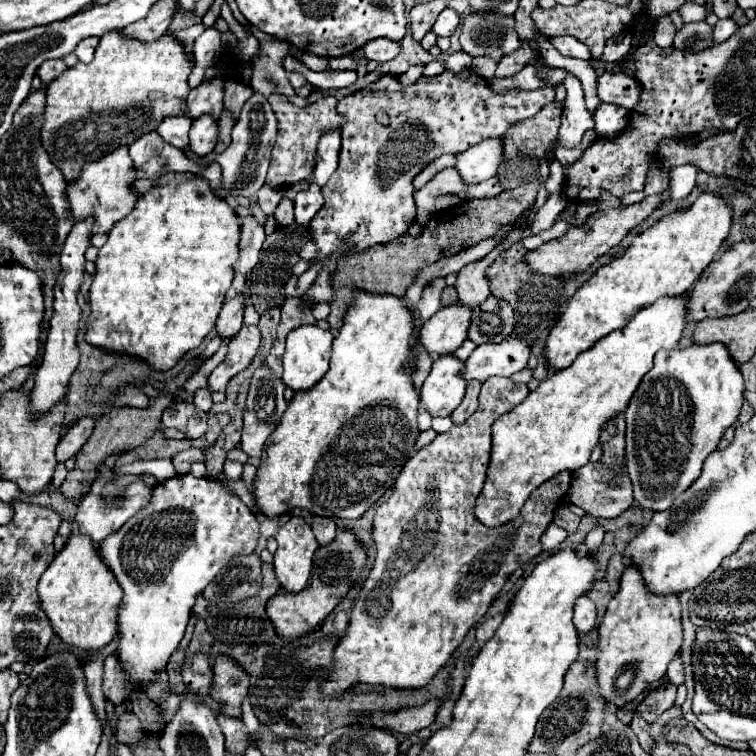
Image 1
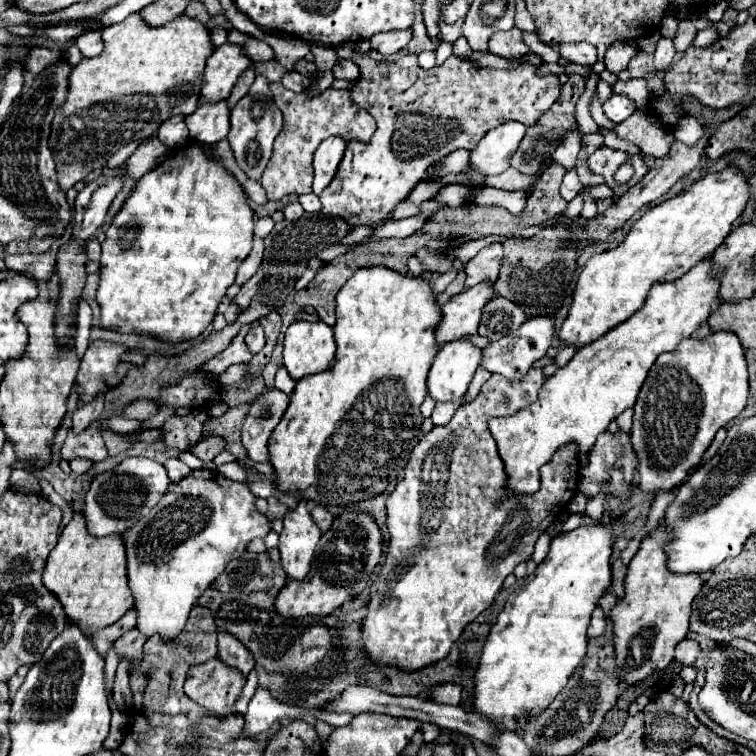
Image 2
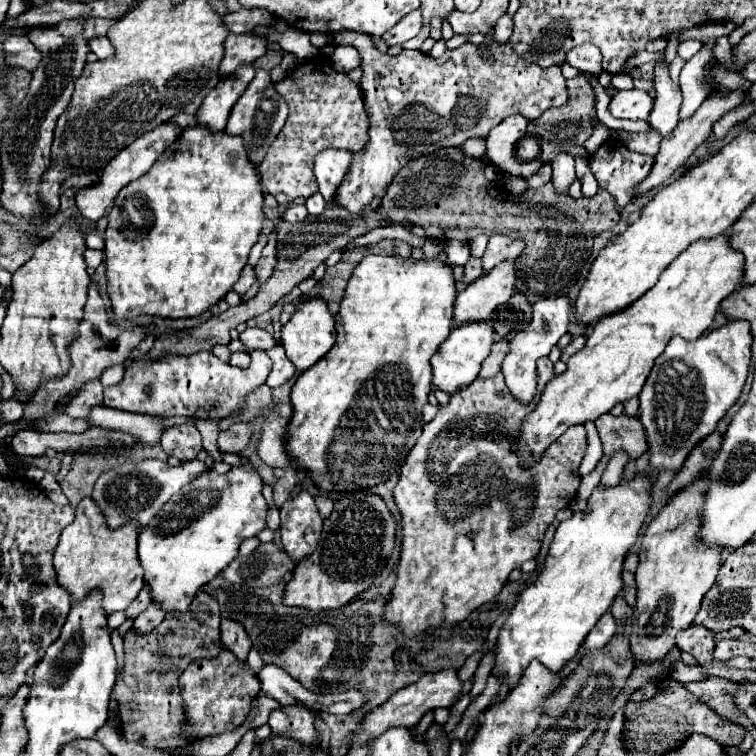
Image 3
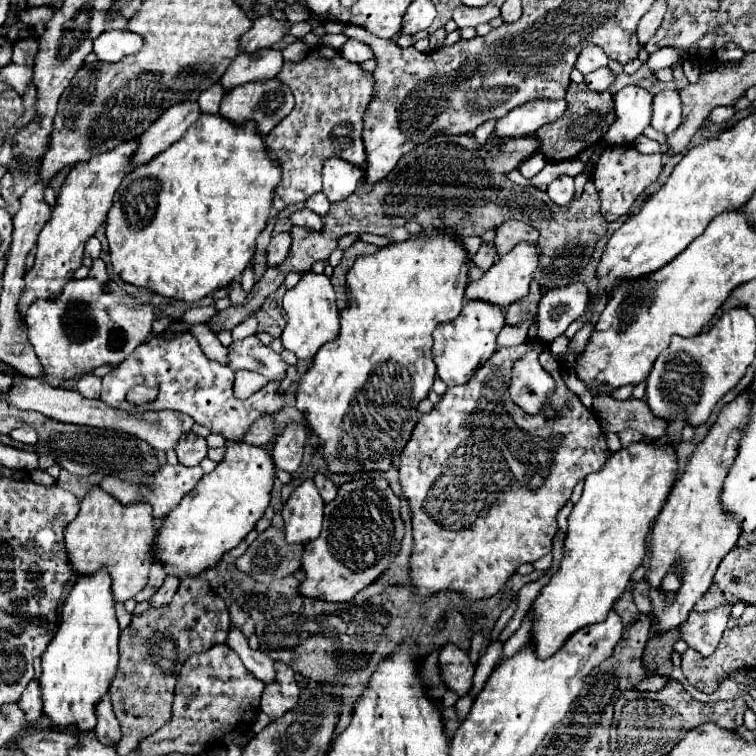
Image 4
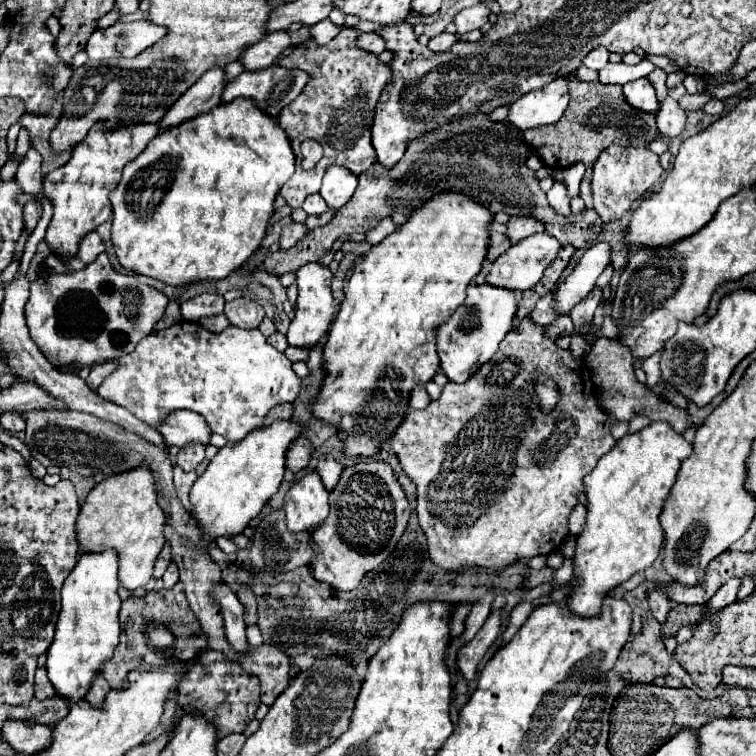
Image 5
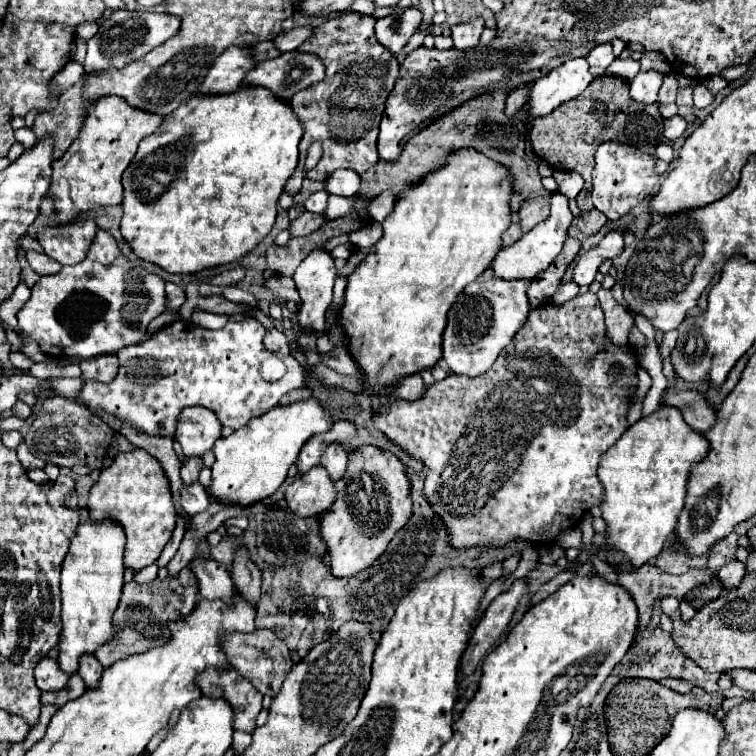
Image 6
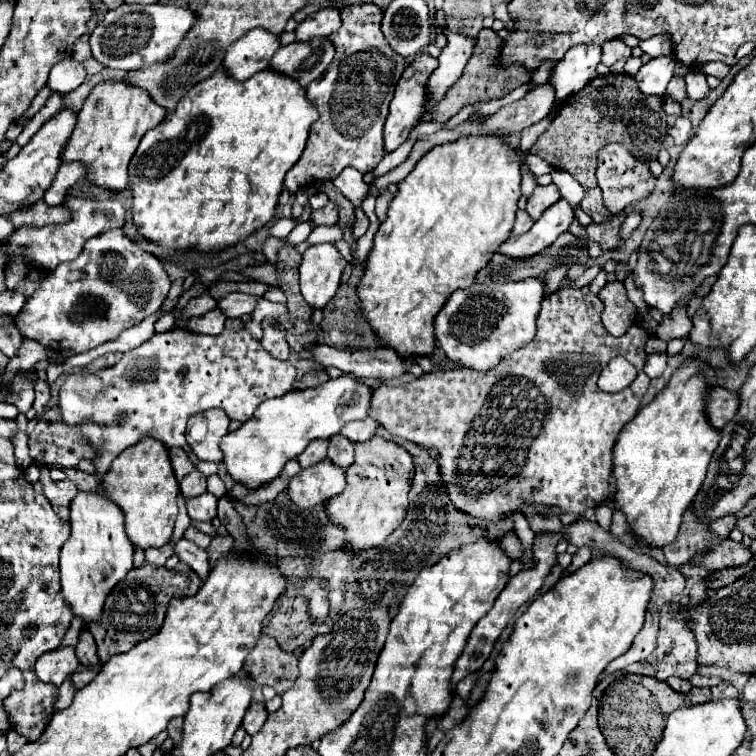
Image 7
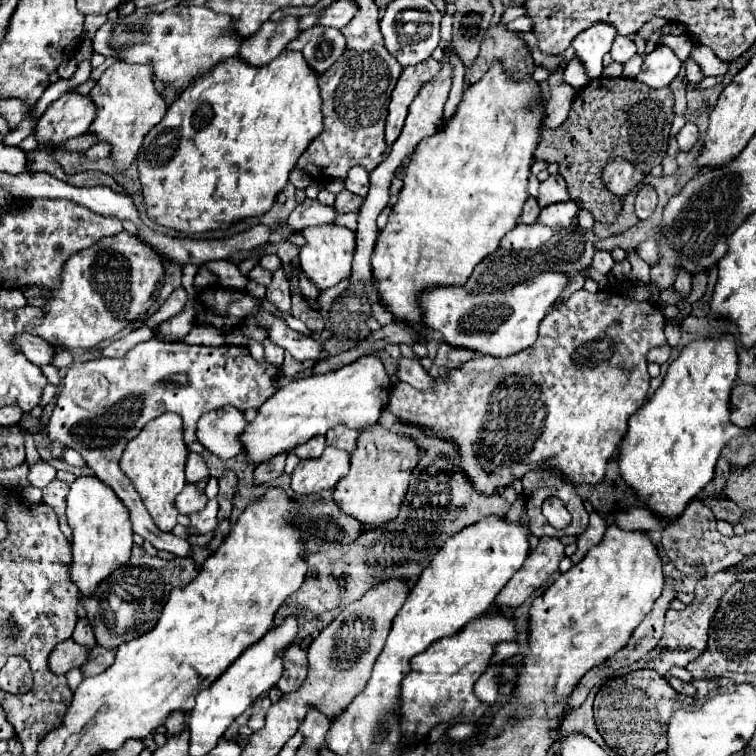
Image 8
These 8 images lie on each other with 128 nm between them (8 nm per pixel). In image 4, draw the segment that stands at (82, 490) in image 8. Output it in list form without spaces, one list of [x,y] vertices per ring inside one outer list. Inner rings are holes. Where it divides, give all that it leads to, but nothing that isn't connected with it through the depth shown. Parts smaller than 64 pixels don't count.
[[[100,568],[96,576],[78,576],[76,584],[72,586],[72,592],[68,594],[62,606],[58,632],[48,644],[46,652],[42,654],[40,686],[42,686],[42,698],[44,698],[44,714],[48,714],[56,726],[78,726],[80,730],[92,730],[96,726],[94,706],[106,694],[106,690],[110,688],[112,676],[116,674],[118,638],[120,638],[120,628],[114,614],[112,578],[108,576],[108,572],[104,572],[104,568]]]

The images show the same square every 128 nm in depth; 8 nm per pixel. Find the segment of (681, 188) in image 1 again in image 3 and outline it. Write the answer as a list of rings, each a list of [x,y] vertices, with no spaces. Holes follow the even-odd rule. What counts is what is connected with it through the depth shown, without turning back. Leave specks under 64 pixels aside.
[[[708,40],[702,46],[702,50],[684,64],[680,72],[680,90],[684,96],[682,110],[680,110],[682,118],[692,116],[698,110],[698,106],[706,100],[706,96],[710,94],[710,86],[704,80],[704,66],[712,60],[712,54],[710,54],[712,42],[714,40]]]

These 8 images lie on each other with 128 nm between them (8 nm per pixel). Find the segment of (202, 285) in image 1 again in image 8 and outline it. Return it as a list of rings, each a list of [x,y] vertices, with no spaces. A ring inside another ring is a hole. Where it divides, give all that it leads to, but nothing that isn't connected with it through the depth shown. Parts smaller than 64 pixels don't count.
[[[282,52],[278,58],[268,62],[268,66],[260,66],[260,68],[244,62],[240,56],[234,56],[234,58],[222,60],[202,80],[194,82],[184,92],[180,92],[178,100],[174,100],[170,104],[170,108],[168,108],[166,116],[160,120],[160,124],[156,124],[148,132],[148,136],[144,138],[144,144],[138,152],[138,172],[140,172],[142,188],[144,188],[144,200],[146,200],[146,206],[148,206],[148,216],[154,218],[158,224],[162,224],[166,228],[174,228],[174,230],[186,232],[186,234],[200,234],[200,232],[206,232],[206,230],[226,228],[228,224],[242,220],[242,218],[248,218],[248,216],[266,214],[272,208],[276,194],[286,186],[288,174],[294,170],[296,160],[304,154],[310,140],[320,134],[324,114],[322,114],[318,78],[320,76],[316,76],[316,72],[308,72],[308,64],[304,64],[304,58],[298,52]]]

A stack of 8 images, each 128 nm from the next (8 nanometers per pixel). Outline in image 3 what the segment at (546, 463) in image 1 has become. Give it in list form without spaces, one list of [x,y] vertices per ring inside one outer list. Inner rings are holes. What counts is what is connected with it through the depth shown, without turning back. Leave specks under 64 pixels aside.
[[[720,234],[712,240],[696,240],[696,244],[690,244],[690,248],[684,250],[660,274],[660,280],[654,284],[652,290],[648,290],[644,296],[634,300],[632,306],[600,318],[590,330],[586,346],[568,360],[568,370],[546,384],[540,402],[526,416],[522,424],[520,442],[526,444],[520,448],[522,456],[526,460],[530,456],[540,456],[548,448],[548,444],[552,444],[556,436],[564,434],[572,424],[584,424],[586,420],[596,420],[600,414],[610,412],[616,402],[626,402],[628,398],[638,396],[654,366],[654,360],[664,352],[670,338],[676,334],[682,336],[684,340],[700,338],[712,326],[720,302],[726,296],[730,296],[732,290],[742,286],[742,278],[744,278],[744,256],[740,256],[740,252],[736,252],[728,244],[726,234]]]

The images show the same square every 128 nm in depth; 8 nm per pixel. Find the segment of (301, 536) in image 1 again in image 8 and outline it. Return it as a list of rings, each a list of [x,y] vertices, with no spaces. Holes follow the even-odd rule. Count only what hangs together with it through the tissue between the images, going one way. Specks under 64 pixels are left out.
[[[326,446],[318,460],[300,460],[292,472],[292,490],[298,494],[312,494],[324,488],[334,488],[348,470],[350,454],[346,450]]]

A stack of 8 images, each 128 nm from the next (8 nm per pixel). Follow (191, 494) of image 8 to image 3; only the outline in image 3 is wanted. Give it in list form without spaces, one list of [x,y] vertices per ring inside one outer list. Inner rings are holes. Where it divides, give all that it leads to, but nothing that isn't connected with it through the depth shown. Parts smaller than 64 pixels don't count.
[[[188,422],[188,424],[168,428],[162,434],[160,446],[168,456],[174,456],[182,462],[188,462],[188,460],[196,460],[196,456],[200,454],[202,440],[200,440],[198,428],[192,422]]]

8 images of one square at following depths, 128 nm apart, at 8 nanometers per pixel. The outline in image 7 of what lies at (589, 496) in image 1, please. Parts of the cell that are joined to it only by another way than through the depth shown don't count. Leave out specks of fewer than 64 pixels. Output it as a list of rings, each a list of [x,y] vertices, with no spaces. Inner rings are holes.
[[[614,280],[610,284],[606,284],[598,298],[604,302],[604,312],[602,312],[602,322],[604,328],[612,334],[612,336],[622,336],[628,326],[634,322],[632,318],[636,318],[636,306],[630,302],[626,288],[622,282]],[[714,386],[710,390],[708,400],[706,400],[706,414],[714,428],[720,430],[724,424],[728,424],[736,416],[738,408],[740,404],[738,404],[736,392],[730,392],[720,386]]]

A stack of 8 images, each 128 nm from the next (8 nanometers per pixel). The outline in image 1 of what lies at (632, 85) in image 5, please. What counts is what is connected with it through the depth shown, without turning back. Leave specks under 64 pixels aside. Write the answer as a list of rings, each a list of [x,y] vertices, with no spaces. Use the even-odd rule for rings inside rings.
[[[600,104],[598,110],[594,112],[594,122],[596,122],[594,130],[600,138],[616,138],[628,126],[628,116],[630,112],[622,106]]]

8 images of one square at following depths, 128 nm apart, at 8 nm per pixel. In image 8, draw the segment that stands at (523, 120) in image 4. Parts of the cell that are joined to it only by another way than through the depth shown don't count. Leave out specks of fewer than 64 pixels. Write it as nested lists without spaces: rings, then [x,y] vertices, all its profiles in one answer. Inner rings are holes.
[[[596,22],[572,40],[574,56],[582,60],[590,78],[598,78],[602,74],[602,56],[610,52],[612,40],[616,36],[618,32],[612,28],[612,24]]]

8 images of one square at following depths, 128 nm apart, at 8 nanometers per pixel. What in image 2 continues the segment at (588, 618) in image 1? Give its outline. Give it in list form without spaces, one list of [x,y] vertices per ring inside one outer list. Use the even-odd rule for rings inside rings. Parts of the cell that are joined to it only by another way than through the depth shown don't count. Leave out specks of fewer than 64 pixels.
[[[596,608],[594,614],[592,614],[592,622],[588,626],[588,638],[602,636],[604,634],[604,628],[606,628],[606,616],[604,616],[602,608]]]

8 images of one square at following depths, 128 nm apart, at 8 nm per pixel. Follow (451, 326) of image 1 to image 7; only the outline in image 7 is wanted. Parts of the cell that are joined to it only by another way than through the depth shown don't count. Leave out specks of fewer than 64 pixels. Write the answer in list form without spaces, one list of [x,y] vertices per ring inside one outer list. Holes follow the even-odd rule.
[[[558,200],[552,204],[536,222],[534,226],[522,236],[510,236],[504,244],[500,244],[498,252],[510,258],[526,258],[538,254],[546,246],[550,246],[562,232],[568,230],[574,212],[566,200]]]

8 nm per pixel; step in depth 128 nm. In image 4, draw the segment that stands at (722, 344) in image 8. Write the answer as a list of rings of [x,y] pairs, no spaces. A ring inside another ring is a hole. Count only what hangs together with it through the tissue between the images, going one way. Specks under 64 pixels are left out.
[[[640,440],[630,444],[628,448],[620,448],[608,458],[604,468],[586,476],[582,498],[574,504],[572,516],[568,518],[568,534],[564,540],[564,558],[560,570],[550,578],[550,584],[538,594],[538,598],[532,604],[536,614],[532,642],[536,644],[540,658],[552,656],[564,644],[564,640],[578,628],[584,628],[592,622],[602,622],[608,616],[614,600],[620,598],[626,590],[632,572],[642,566],[648,554],[646,536],[650,534],[652,520],[660,514],[672,490],[676,474],[678,458],[676,448],[672,444],[660,446],[652,444],[652,440]]]

